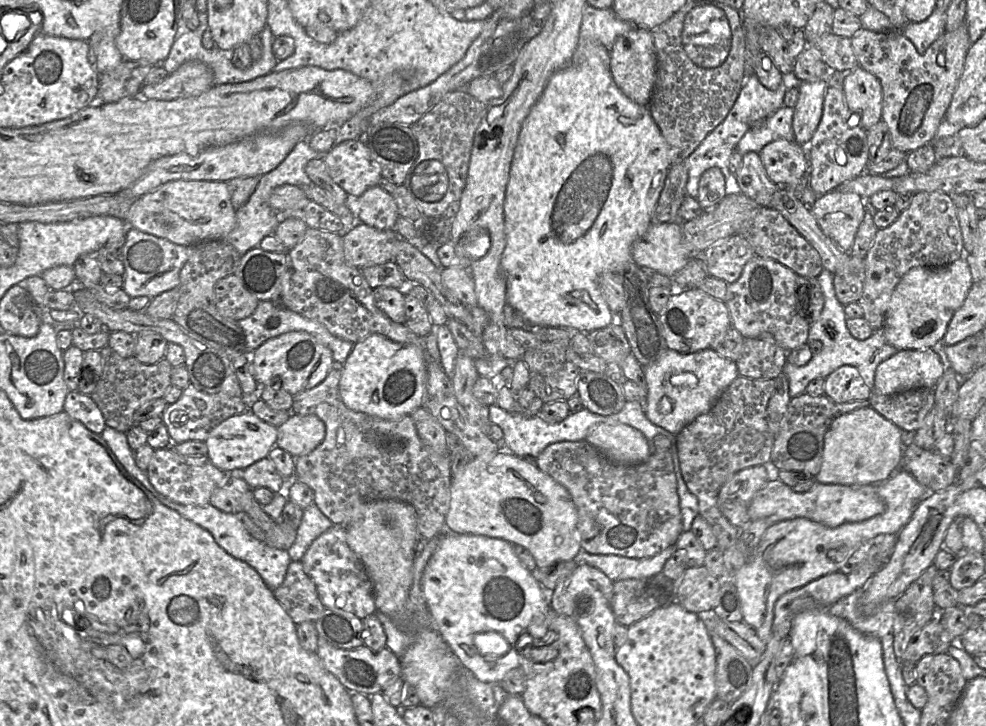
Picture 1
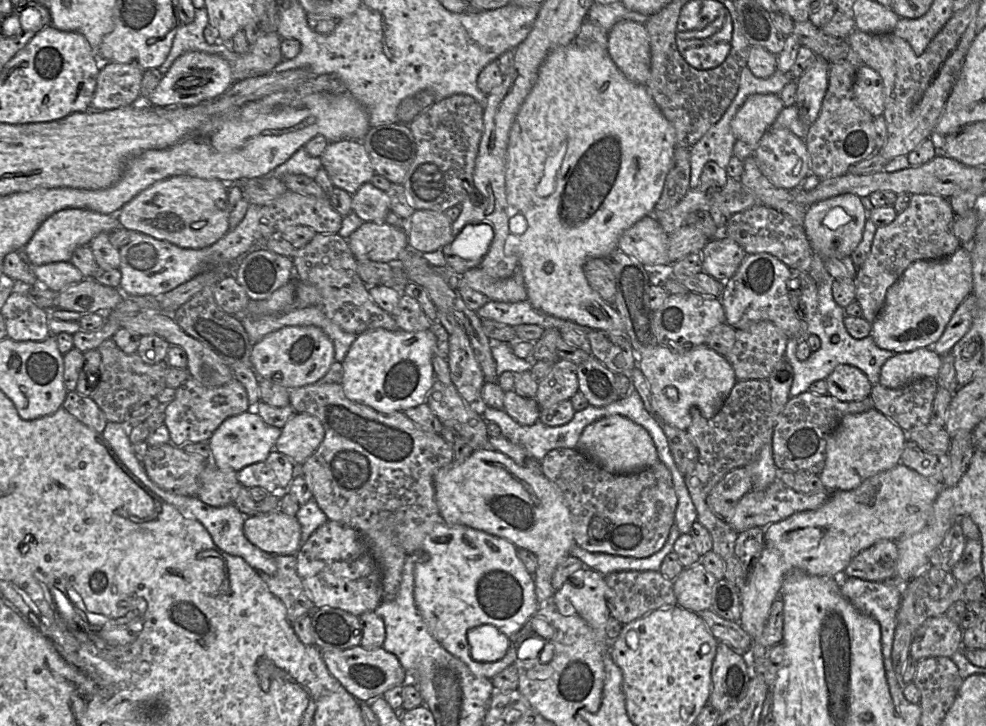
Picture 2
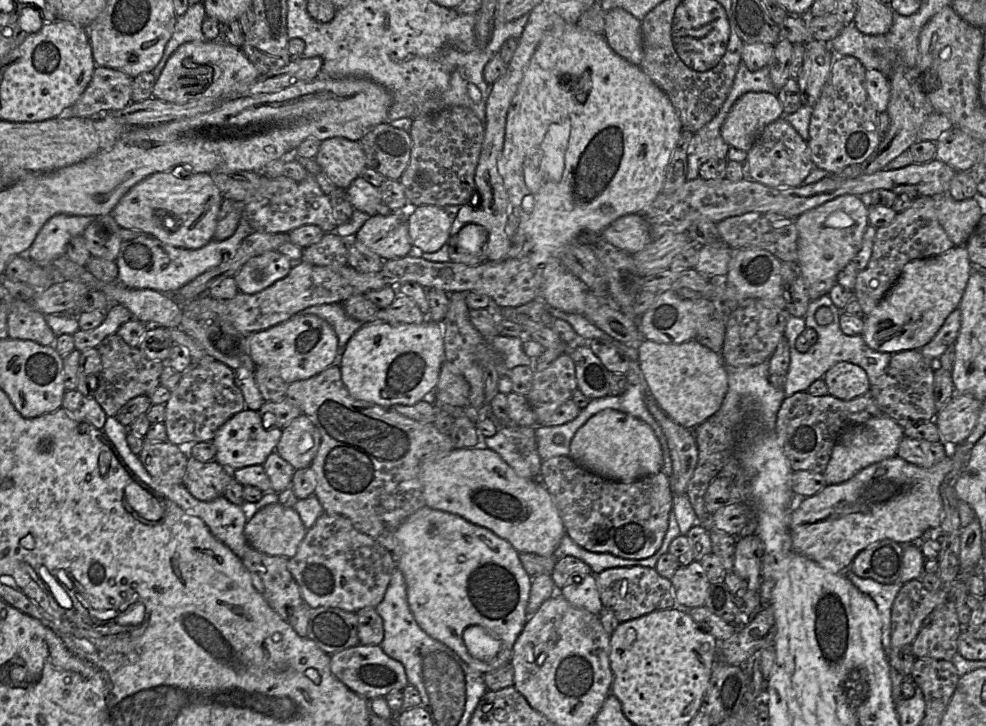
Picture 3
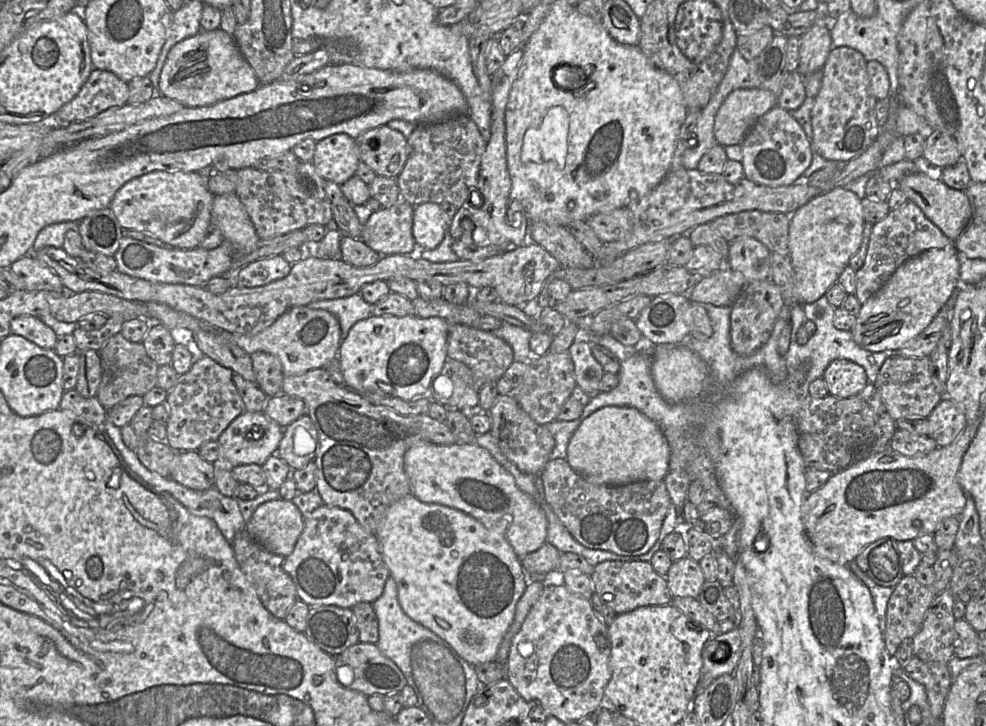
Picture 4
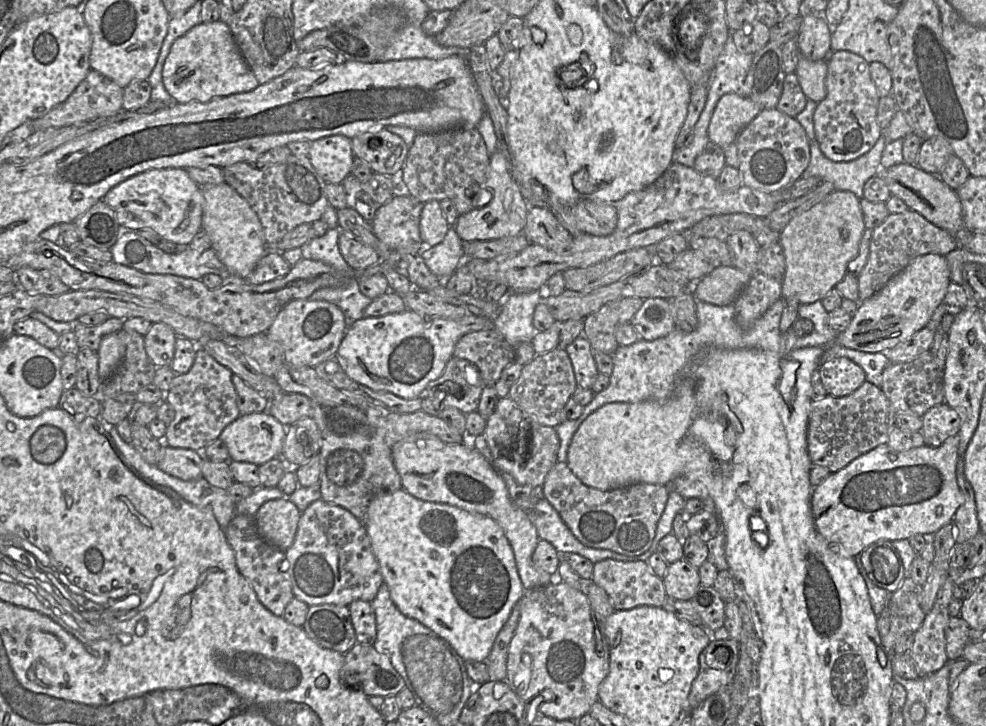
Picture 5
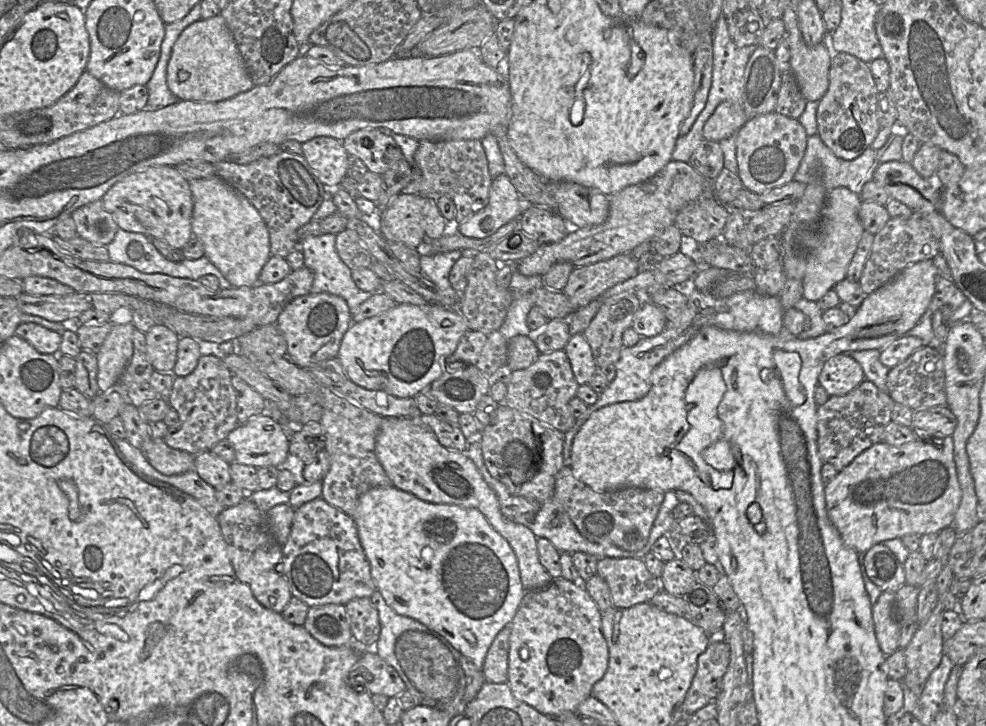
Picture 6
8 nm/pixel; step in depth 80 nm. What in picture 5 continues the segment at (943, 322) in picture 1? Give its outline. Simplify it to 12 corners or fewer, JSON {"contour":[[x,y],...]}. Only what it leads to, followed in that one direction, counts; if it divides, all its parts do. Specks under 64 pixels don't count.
{"contour":[[913,259],[859,302],[836,342],[877,353],[926,327],[951,282]]}

